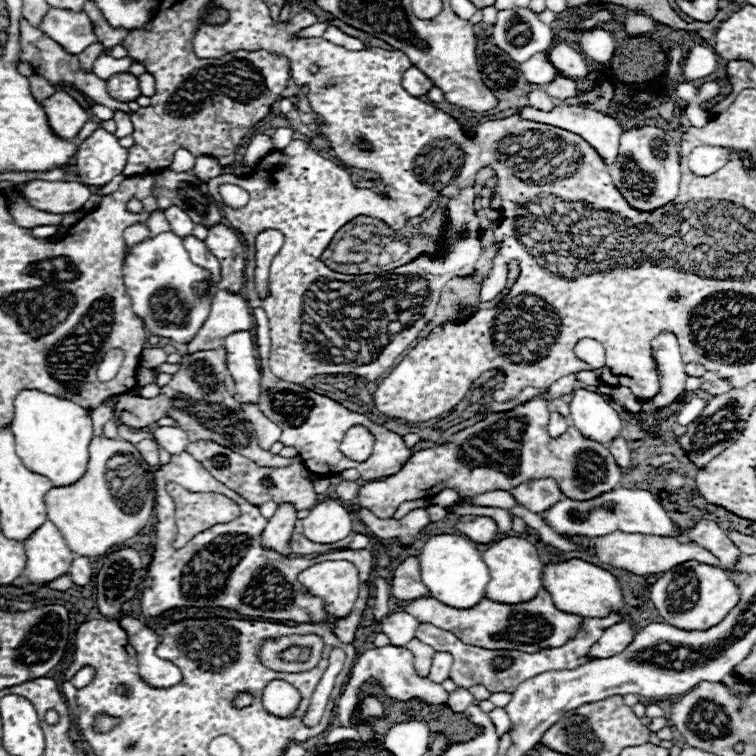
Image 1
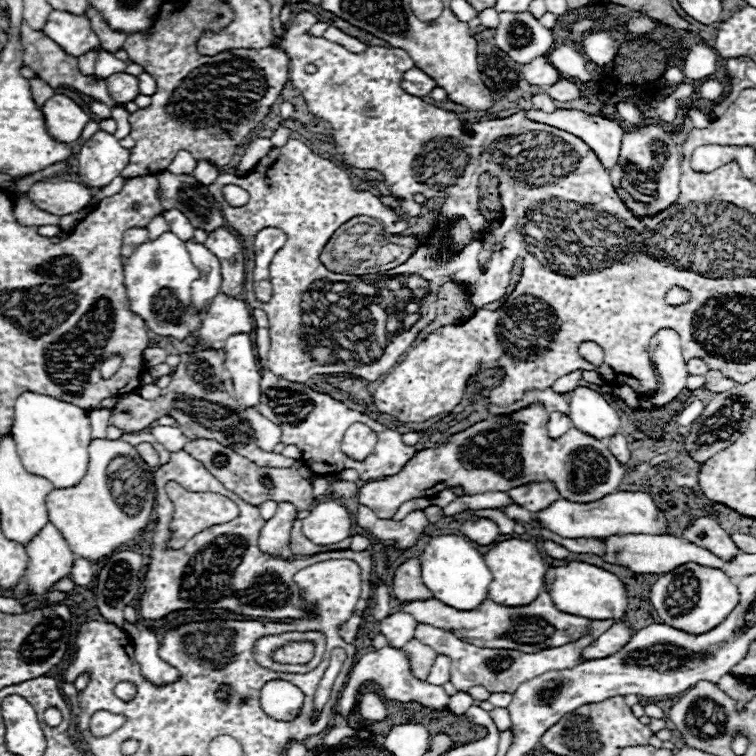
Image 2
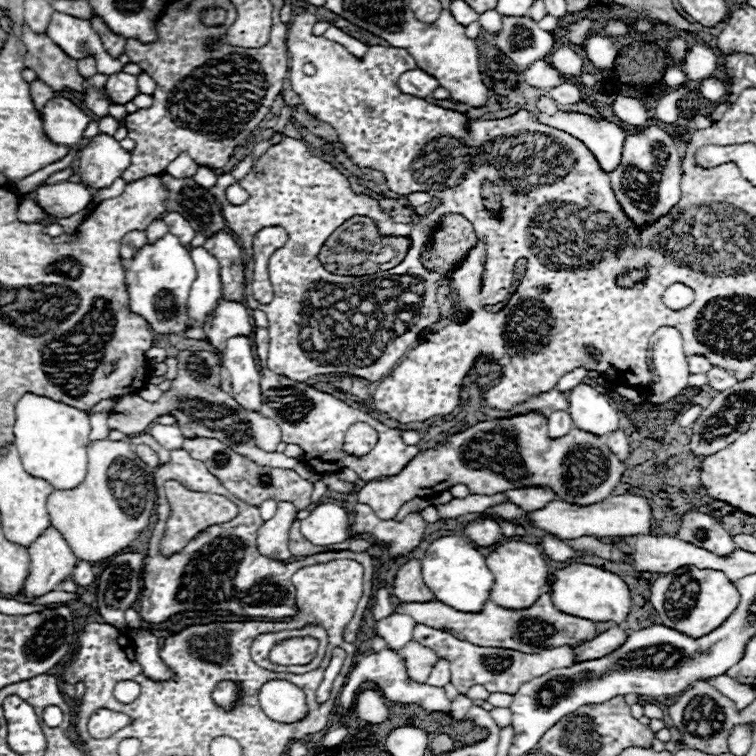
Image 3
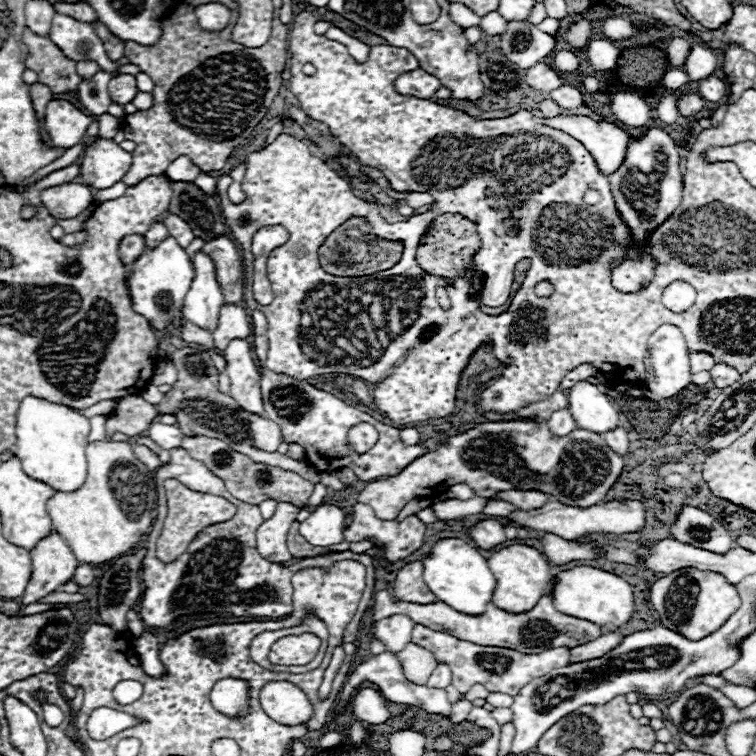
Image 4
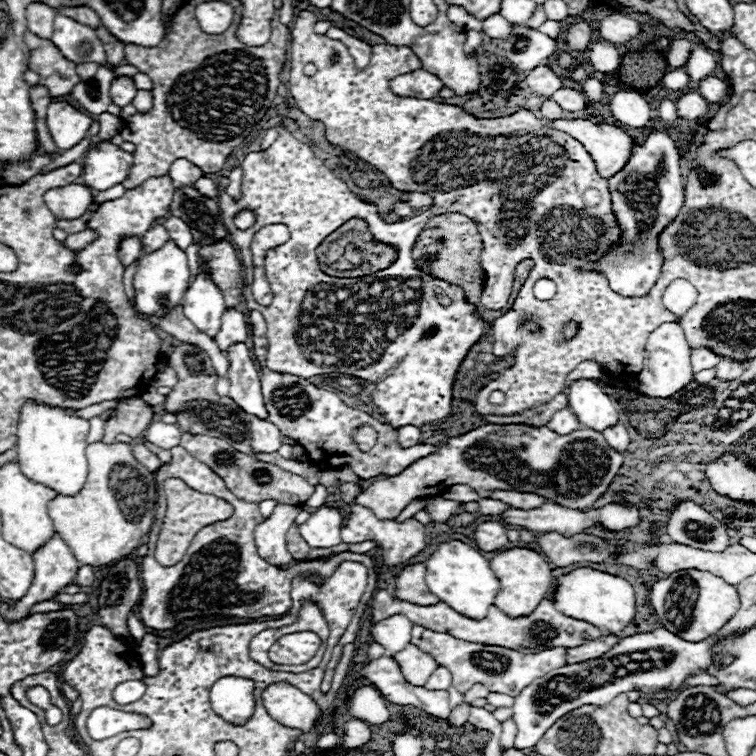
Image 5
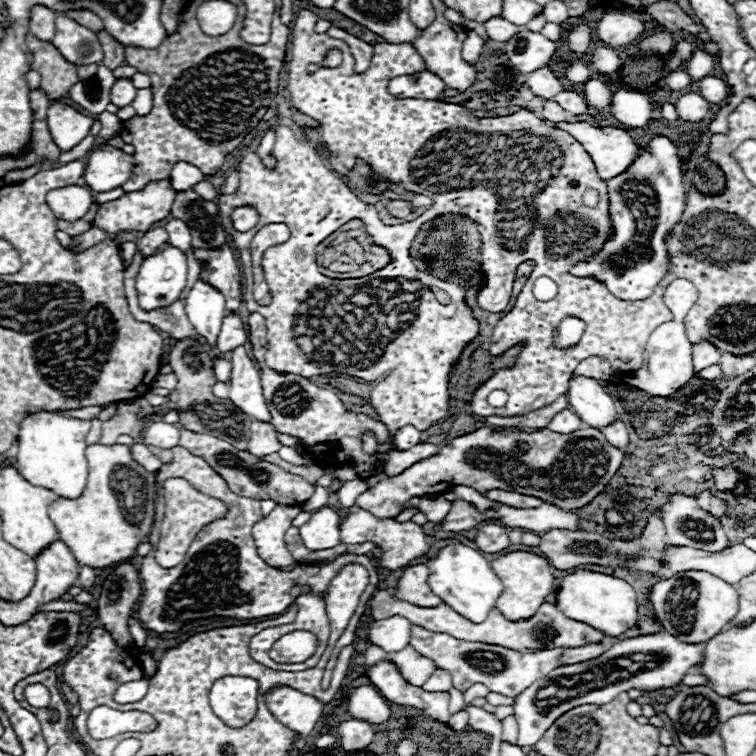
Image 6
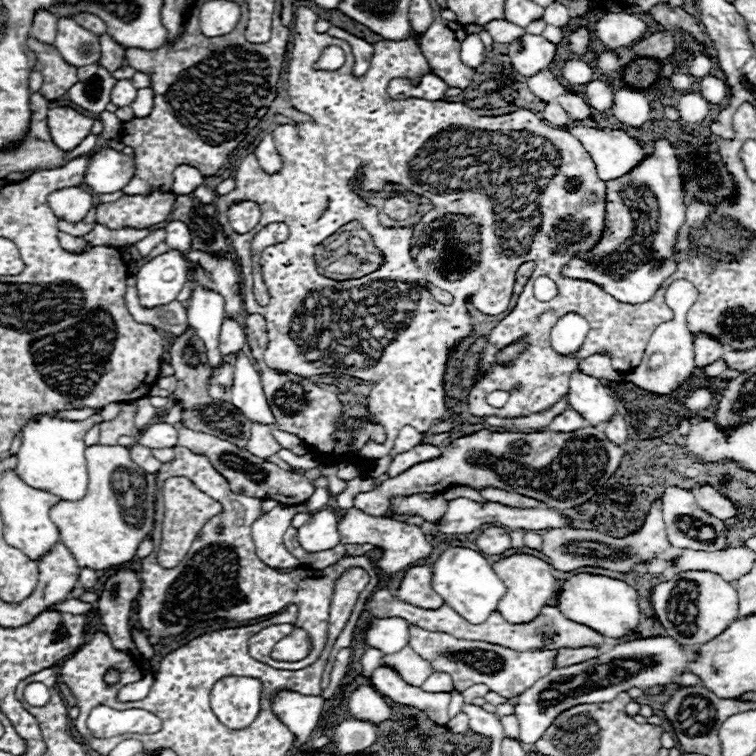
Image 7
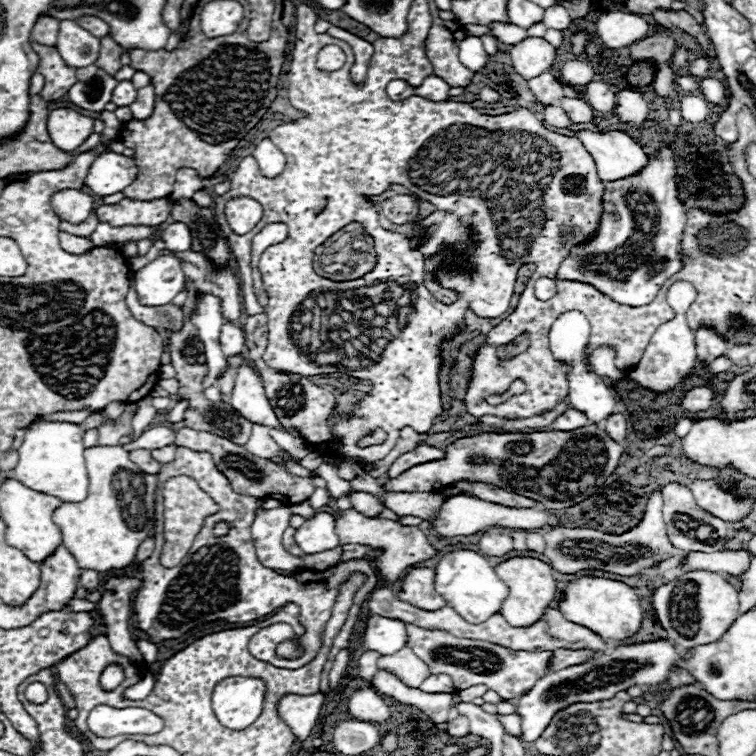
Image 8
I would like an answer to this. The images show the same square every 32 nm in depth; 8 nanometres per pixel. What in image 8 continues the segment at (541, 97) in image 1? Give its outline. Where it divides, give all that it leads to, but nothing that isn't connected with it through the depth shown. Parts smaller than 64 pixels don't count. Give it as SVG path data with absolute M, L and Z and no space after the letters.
M546 106L544 108L544 122L550 128L556 128L558 132L566 132L572 126L570 118L566 116L566 112L562 108L558 108L558 106Z

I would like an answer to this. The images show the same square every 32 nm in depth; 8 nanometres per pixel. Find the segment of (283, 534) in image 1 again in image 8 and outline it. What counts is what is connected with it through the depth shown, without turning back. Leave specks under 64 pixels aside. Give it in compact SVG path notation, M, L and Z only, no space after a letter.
M262 504L256 508L256 516L252 522L252 538L256 546L256 556L266 568L296 572L304 570L304 560L286 552L282 546L282 534L288 528L292 512L282 506L274 510L264 510Z

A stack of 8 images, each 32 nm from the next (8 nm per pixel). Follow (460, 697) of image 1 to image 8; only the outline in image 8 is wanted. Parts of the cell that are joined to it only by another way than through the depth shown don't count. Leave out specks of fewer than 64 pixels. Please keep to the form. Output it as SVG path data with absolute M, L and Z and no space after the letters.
M458 716L454 722L450 722L450 724L448 724L448 734L454 736L454 738L462 738L462 736L470 734L468 718L466 718L466 716Z

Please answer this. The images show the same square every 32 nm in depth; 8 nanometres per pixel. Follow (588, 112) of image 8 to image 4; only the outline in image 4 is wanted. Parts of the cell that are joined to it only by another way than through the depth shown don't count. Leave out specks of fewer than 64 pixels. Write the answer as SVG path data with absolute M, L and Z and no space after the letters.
M560 86L556 90L550 92L550 98L564 110L574 110L584 106L584 96L580 90L572 88L572 86Z

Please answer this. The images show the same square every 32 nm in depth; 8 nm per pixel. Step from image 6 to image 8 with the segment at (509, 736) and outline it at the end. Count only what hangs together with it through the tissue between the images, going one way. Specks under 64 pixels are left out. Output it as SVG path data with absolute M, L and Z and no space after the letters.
M496 714L496 718L502 722L506 732L512 732L514 736L520 736L520 716L518 714L508 714L508 716Z

